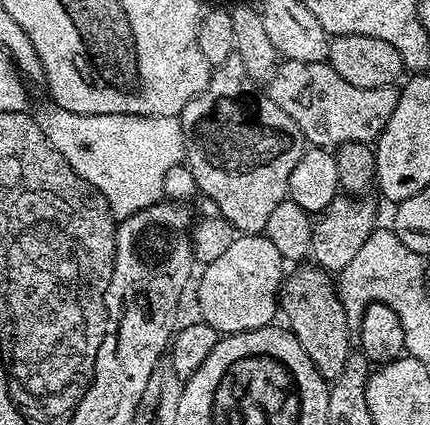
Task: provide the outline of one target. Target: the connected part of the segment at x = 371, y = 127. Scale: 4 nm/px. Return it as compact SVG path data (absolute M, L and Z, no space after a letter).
M282 60L274 69L273 76L268 81L268 95L296 126L300 126L302 139L307 145L315 148L329 148L335 150L344 143L370 144L377 141L378 135L388 126L388 118L392 118L392 110L396 110L399 89L389 88L365 88L364 86L352 86L352 82L344 82L340 74L329 62L296 62L295 60Z

